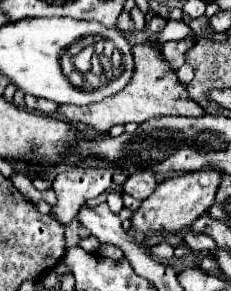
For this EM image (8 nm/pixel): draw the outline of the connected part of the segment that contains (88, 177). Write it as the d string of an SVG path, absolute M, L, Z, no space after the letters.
M68 167L68 171L64 171L54 179L54 193L58 195L58 205L52 209L52 213L58 217L62 225L66 225L76 217L84 201L98 197L112 183L122 185L124 181L126 181L126 171L122 169Z

